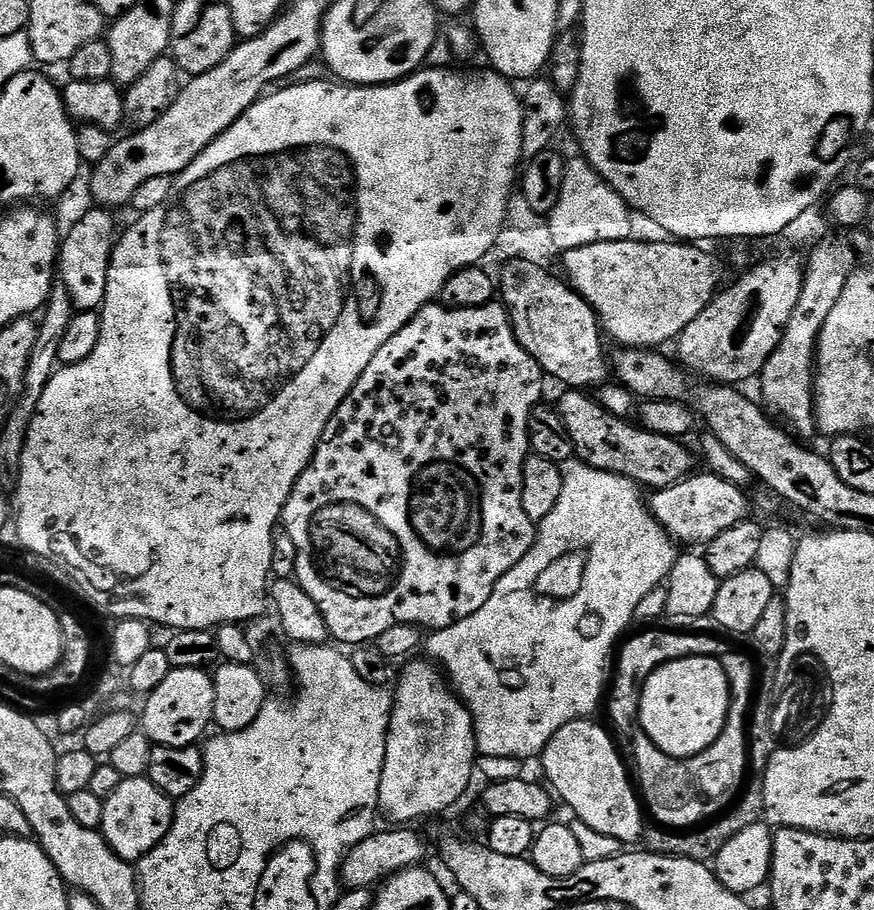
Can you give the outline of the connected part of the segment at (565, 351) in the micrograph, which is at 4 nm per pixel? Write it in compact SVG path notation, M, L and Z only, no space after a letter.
M513 257L510 262L503 268L500 276L498 274L498 292L522 348L538 362L547 377L556 378L564 384L563 387L588 390L591 389L590 386L598 388L606 384L610 378L608 352L604 350L604 336L593 308L561 277L558 279L548 274L543 265L521 260L520 257Z

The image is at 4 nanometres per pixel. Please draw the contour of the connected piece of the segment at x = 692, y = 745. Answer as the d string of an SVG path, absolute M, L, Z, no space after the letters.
M687 656L654 670L641 690L639 721L645 734L670 756L687 760L709 748L722 734L730 690L723 663L714 656Z

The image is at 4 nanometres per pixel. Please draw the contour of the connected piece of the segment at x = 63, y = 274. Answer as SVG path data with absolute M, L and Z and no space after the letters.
M92 206L92 209L65 236L63 233L59 241L58 280L67 290L76 312L94 312L103 305L106 278L110 270L110 258L114 247L114 233L117 231L112 216L111 211L100 206Z

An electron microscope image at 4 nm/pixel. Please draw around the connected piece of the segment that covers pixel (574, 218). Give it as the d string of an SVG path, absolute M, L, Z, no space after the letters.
M572 158L564 165L562 194L558 194L558 202L547 217L547 222L550 234L554 234L557 249L567 250L590 246L594 242L633 239L631 215L633 213L628 203L592 169L587 160Z

